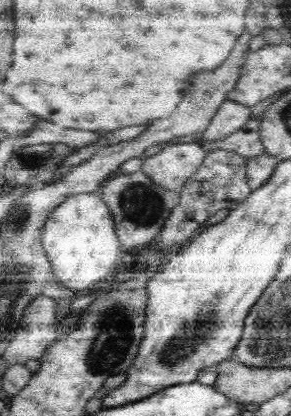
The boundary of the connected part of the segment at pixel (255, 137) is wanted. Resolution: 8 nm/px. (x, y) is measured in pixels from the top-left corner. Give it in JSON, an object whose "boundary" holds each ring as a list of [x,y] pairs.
{"boundary":[[[262,115],[256,117],[256,119],[250,118],[243,129],[235,131],[225,141],[206,141],[201,139],[199,144],[208,151],[215,150],[216,148],[235,151],[245,161],[249,158],[265,154],[266,149],[261,142],[261,119],[263,119]]]}

